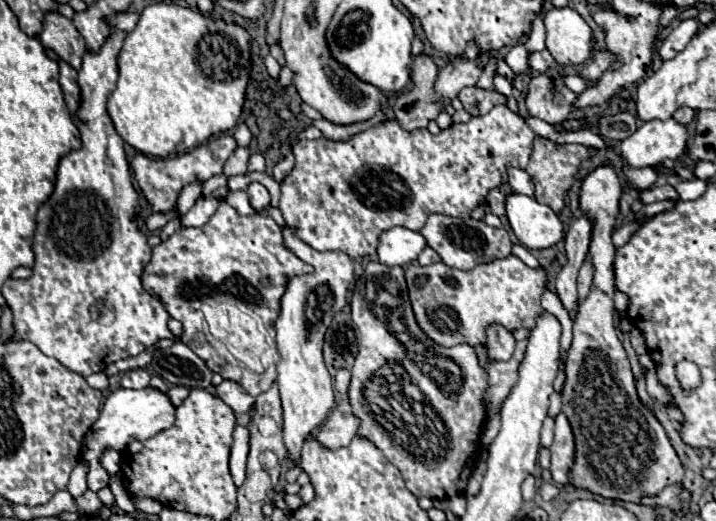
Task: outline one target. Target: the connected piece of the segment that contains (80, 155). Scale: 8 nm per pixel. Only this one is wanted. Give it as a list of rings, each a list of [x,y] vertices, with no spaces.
[[[113,30],[97,52],[85,52],[83,56],[83,66],[77,78],[81,86],[81,108],[77,118],[83,146],[63,156],[57,170],[55,192],[37,212],[37,230],[33,238],[33,276],[29,280],[7,280],[3,284],[3,296],[13,312],[11,342],[29,340],[43,354],[59,360],[67,370],[81,376],[89,376],[95,370],[105,368],[105,356],[109,360],[109,354],[115,348],[123,350],[127,356],[137,356],[161,338],[175,338],[167,328],[169,314],[165,306],[141,286],[141,272],[151,260],[151,248],[147,244],[147,236],[139,232],[137,224],[133,222],[139,194],[131,182],[123,140],[117,134],[111,116],[107,114],[107,100],[117,84],[117,54],[121,50],[123,38],[123,30]]]

